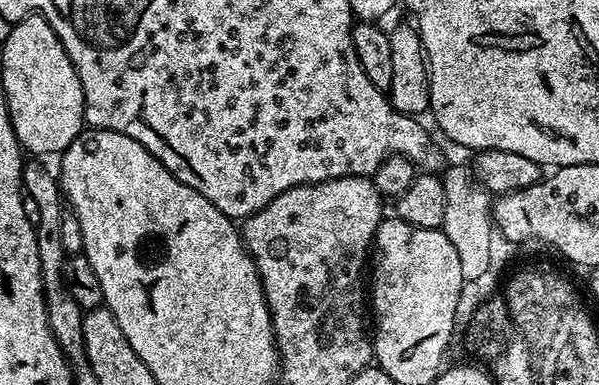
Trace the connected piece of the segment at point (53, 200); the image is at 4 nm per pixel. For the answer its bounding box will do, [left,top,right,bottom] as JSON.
[22,161,85,364]

